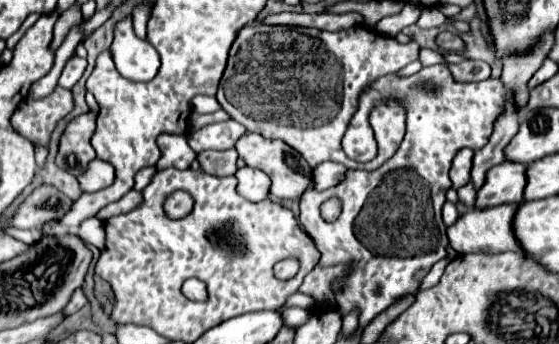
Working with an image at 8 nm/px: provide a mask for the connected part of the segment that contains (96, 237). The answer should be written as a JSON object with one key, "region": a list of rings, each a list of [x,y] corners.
{"region":[[[89,217],[81,223],[79,227],[79,237],[83,241],[87,241],[89,245],[95,245],[99,251],[105,249],[105,229],[103,229],[103,221],[99,217]]]}

